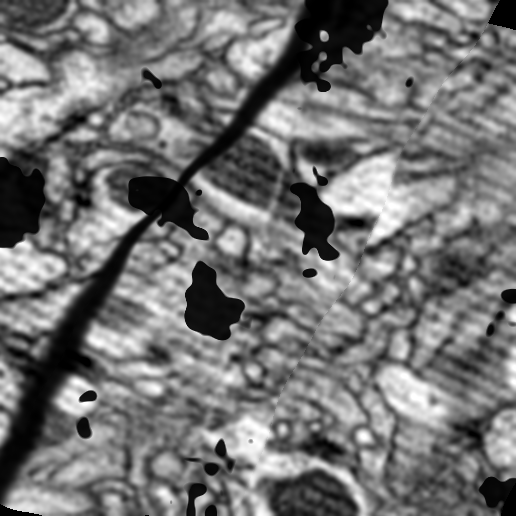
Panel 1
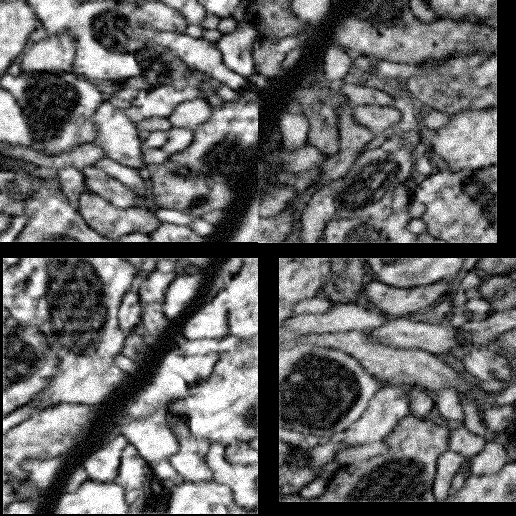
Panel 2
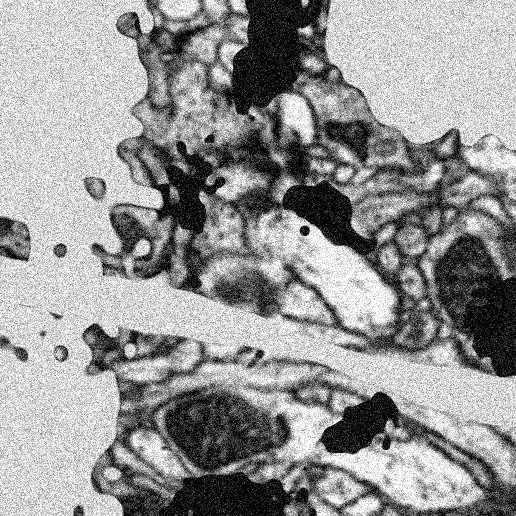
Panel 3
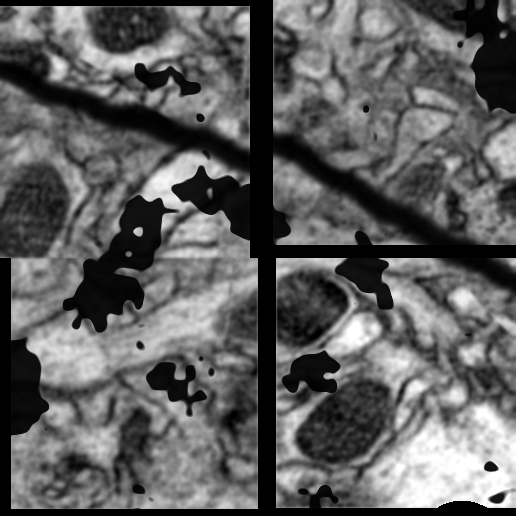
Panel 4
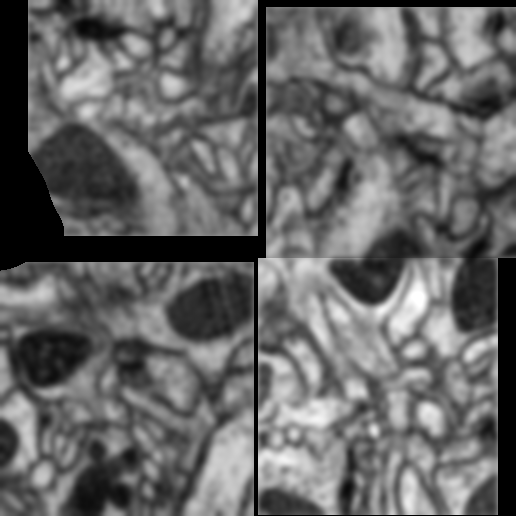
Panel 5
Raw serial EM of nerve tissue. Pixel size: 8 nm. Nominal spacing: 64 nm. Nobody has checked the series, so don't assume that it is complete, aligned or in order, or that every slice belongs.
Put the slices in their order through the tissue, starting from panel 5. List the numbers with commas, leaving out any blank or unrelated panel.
5, 2, 4, 3, 1

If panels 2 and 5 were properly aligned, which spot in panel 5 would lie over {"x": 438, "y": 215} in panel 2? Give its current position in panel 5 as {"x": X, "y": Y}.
{"x": 288, "y": 460}

